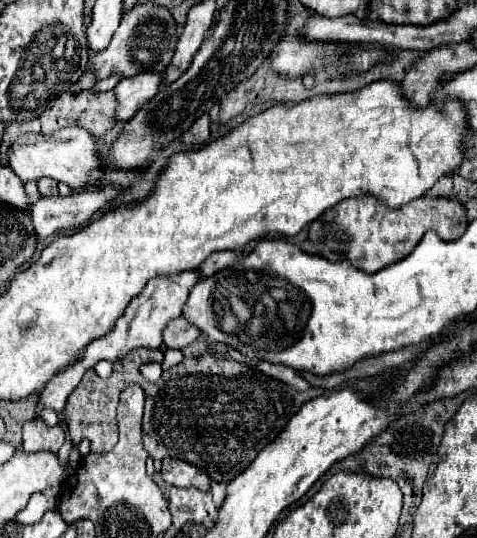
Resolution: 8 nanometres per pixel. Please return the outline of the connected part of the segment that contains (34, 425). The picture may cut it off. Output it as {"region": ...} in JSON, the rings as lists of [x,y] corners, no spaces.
{"region":[[[33,418],[23,426],[23,452],[53,452],[57,454],[65,442],[65,430],[59,424],[57,428],[47,426],[41,418]]]}

